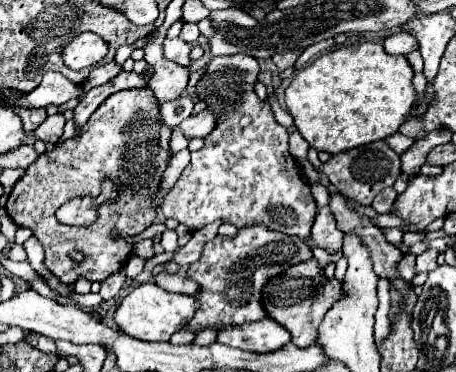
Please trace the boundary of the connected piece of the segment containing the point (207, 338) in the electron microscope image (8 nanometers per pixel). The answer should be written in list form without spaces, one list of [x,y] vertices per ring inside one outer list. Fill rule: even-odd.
[[[206,328],[206,330],[198,332],[196,338],[194,338],[196,346],[208,346],[208,344],[214,344],[214,342],[216,342],[216,330],[214,328]]]

